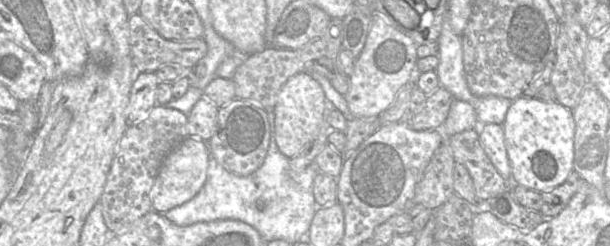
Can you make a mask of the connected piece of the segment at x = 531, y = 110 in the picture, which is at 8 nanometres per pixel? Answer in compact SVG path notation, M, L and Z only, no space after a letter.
M521 95L511 102L502 127L513 184L545 192L566 181L574 161L575 121L571 109L557 101Z

